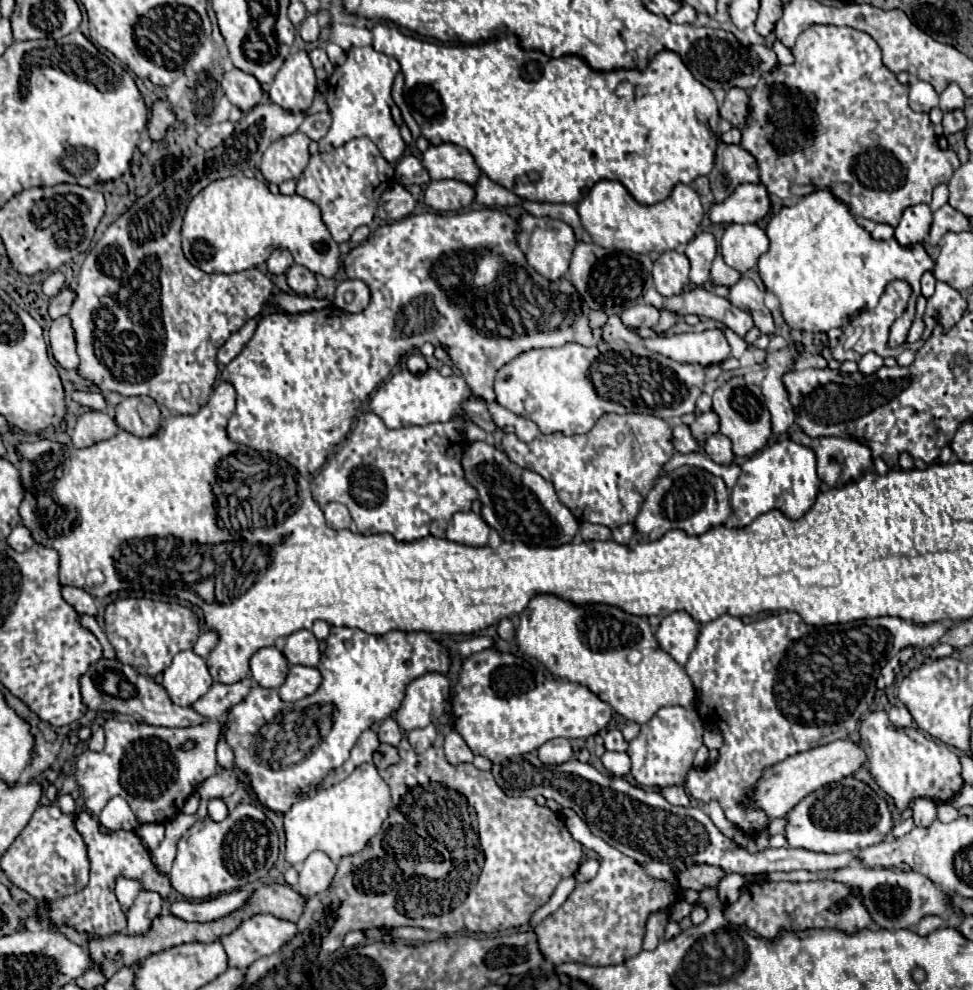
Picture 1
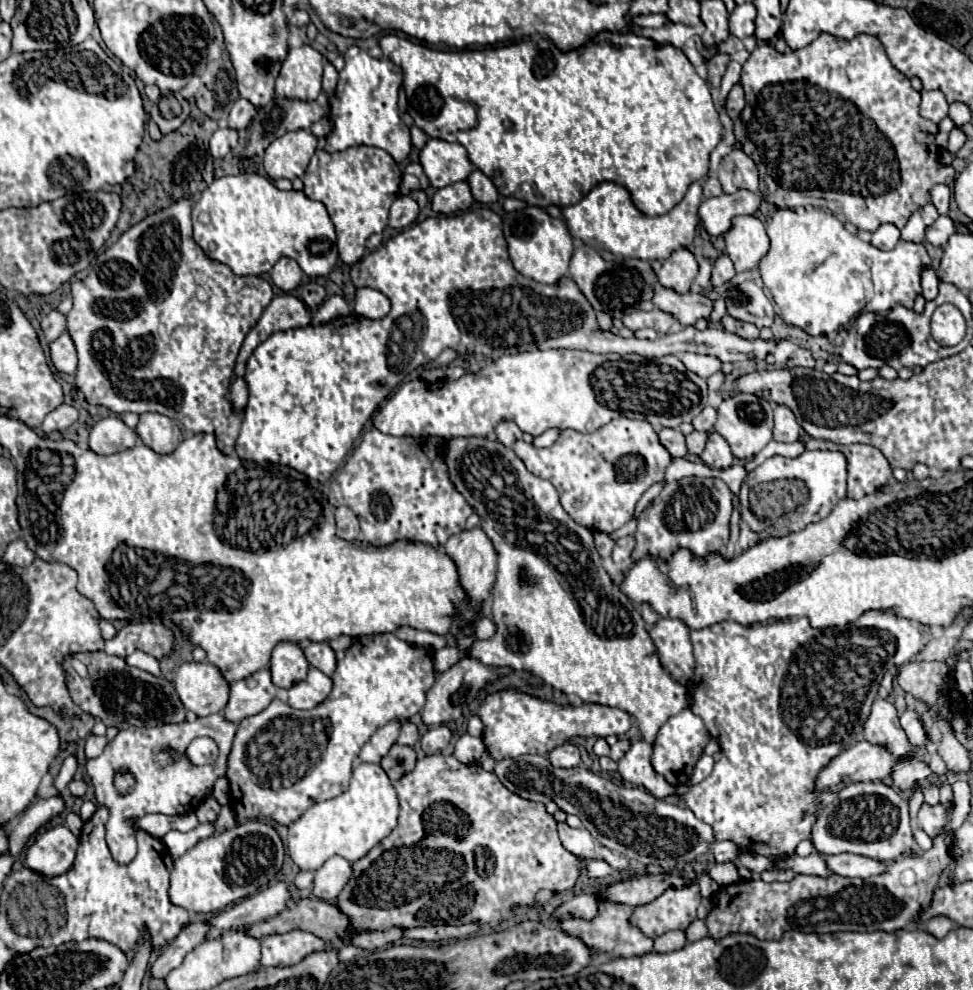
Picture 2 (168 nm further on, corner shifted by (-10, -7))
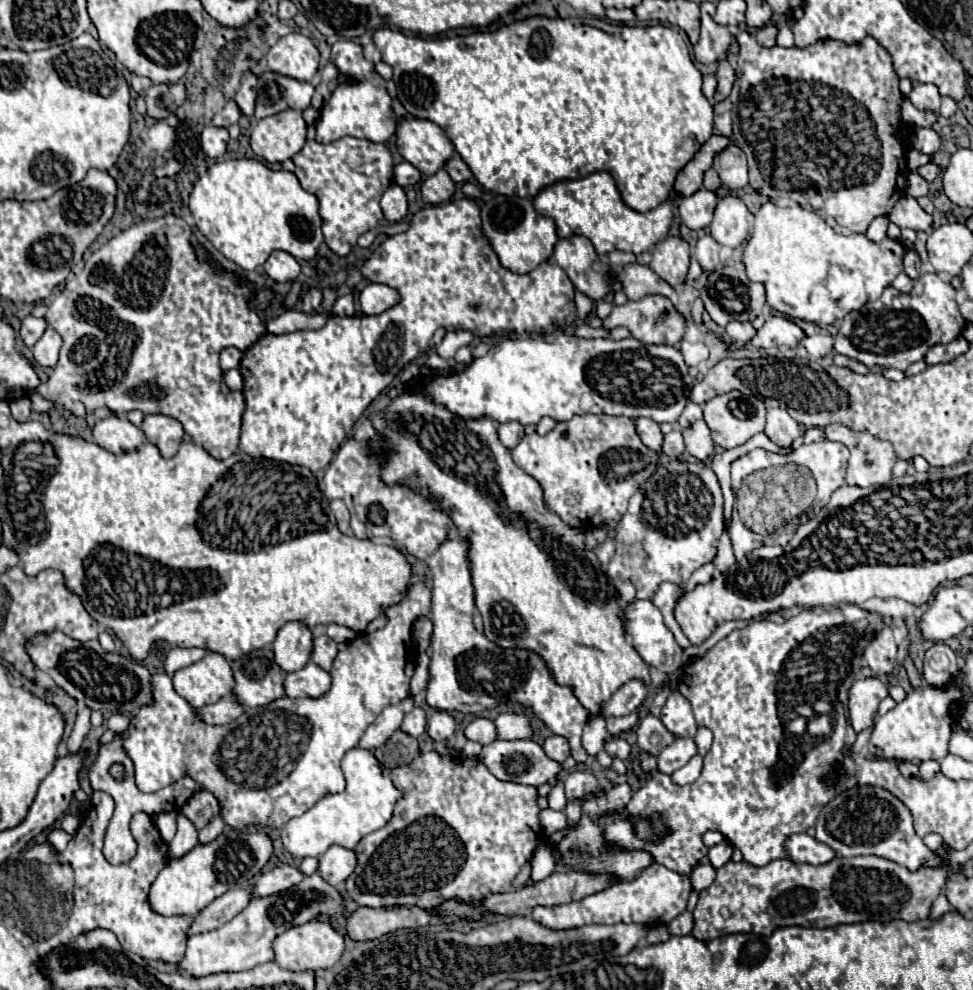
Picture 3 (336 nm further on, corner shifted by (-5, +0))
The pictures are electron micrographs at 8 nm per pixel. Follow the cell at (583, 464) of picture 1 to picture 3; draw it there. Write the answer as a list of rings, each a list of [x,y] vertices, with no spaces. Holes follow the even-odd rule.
[[[608,414],[574,416],[568,422],[558,422],[554,430],[544,436],[536,432],[524,436],[524,440],[512,450],[512,458],[526,474],[538,480],[544,492],[546,508],[560,516],[566,526],[582,532],[598,528],[604,522],[618,522],[626,512],[630,496],[638,490],[642,482],[646,482],[658,462],[658,454],[640,442],[634,430],[634,422],[630,418]]]

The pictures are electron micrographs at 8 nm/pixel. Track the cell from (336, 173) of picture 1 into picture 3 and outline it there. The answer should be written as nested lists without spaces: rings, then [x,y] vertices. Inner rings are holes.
[[[352,136],[338,138],[330,144],[308,140],[292,162],[296,164],[294,174],[302,188],[312,192],[320,202],[322,234],[324,242],[338,254],[346,256],[360,234],[372,230],[382,220],[380,198],[392,184],[394,160],[384,144],[360,140]]]

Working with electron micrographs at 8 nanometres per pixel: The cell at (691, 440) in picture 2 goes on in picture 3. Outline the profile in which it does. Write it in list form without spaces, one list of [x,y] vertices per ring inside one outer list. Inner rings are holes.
[[[670,432],[670,434],[666,434],[666,436],[664,436],[662,452],[664,452],[666,456],[674,458],[674,456],[680,456],[684,450],[686,450],[686,448],[684,448],[684,442],[682,442],[680,432]]]

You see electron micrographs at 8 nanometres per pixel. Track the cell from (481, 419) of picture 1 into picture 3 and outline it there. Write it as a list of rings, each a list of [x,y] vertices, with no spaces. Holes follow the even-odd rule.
[[[506,422],[498,426],[498,436],[506,448],[514,448],[524,438],[524,426],[520,422]]]

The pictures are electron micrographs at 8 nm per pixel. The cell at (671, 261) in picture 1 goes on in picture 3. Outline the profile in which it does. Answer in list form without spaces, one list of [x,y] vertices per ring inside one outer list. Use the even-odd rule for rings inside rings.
[[[668,236],[662,242],[654,244],[650,268],[670,286],[684,282],[688,262],[690,262],[690,246],[684,238]]]

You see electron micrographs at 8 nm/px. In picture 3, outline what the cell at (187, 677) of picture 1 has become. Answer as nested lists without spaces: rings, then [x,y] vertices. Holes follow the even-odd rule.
[[[208,652],[192,666],[178,670],[174,676],[174,690],[190,702],[196,710],[218,702],[234,688],[234,676],[226,656]]]

